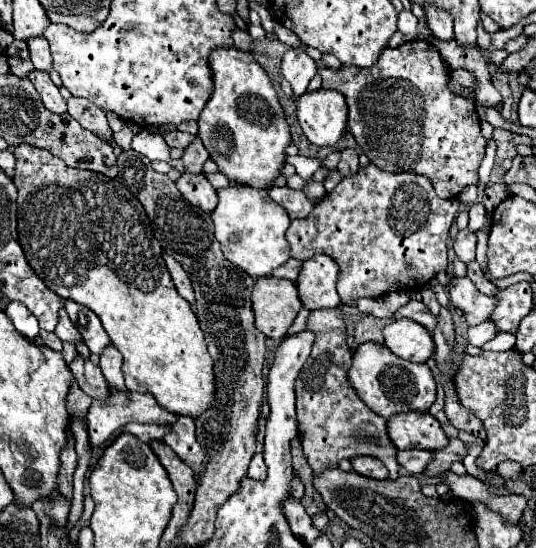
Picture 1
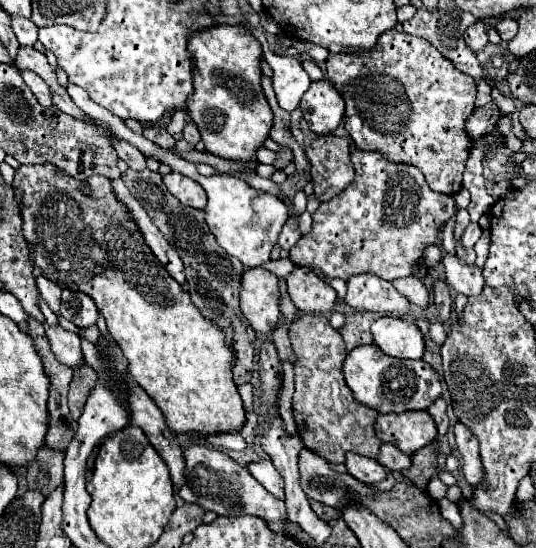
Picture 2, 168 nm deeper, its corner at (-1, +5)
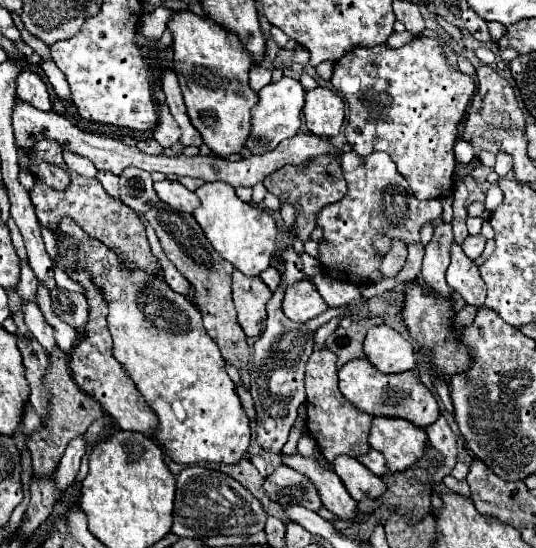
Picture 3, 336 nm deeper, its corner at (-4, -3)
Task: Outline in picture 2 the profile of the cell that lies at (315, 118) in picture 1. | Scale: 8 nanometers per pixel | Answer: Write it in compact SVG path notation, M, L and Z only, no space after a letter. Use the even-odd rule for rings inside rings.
M327 80L311 82L299 106L301 106L303 118L309 124L309 130L315 134L333 132L345 116L345 102Z

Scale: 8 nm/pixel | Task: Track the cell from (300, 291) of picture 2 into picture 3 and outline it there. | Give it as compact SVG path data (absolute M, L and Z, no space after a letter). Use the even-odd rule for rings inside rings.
M300 280L286 288L282 310L290 320L308 322L310 318L322 314L326 308L326 302L322 302L322 296L314 290L314 286L310 286L308 280Z

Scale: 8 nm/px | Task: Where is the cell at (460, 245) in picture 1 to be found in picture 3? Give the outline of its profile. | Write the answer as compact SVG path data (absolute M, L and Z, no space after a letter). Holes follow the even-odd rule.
M478 234L478 236L468 236L468 238L462 242L462 248L464 248L464 252L466 252L472 260L476 260L476 258L482 254L484 244L486 244L486 238L484 238L482 234Z

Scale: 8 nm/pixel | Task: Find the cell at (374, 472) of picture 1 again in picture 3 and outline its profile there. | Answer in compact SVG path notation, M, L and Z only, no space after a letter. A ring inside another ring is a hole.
M340 456L336 458L336 462L332 464L334 472L340 476L340 480L344 482L348 494L360 502L364 498L380 498L386 490L384 482L372 474L370 470L366 470L366 466L362 466L356 458L352 456Z

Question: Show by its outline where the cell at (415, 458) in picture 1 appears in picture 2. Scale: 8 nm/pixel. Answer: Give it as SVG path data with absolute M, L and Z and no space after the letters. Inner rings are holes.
M383 444L381 446L381 454L377 458L383 466L391 468L391 470L407 470L411 466L411 456L403 454L399 448L395 448L393 444Z

